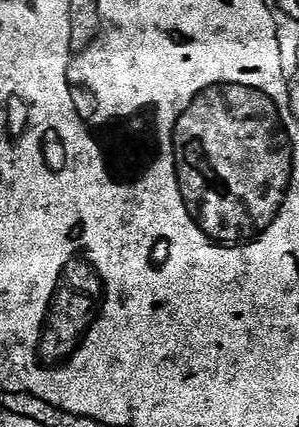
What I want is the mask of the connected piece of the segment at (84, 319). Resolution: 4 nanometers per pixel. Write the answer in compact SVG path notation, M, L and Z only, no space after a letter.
M83 248L75 249L77 262L69 262L63 274L63 282L57 282L52 287L51 297L48 299L48 307L43 309L43 322L37 324L37 332L34 337L35 342L35 366L45 372L59 372L57 362L65 360L61 354L61 344L65 342L81 342L85 344L86 338L94 331L97 322L97 310L95 306L101 306L103 296L97 292L97 282L91 278L91 266L79 262L79 258L85 253Z

